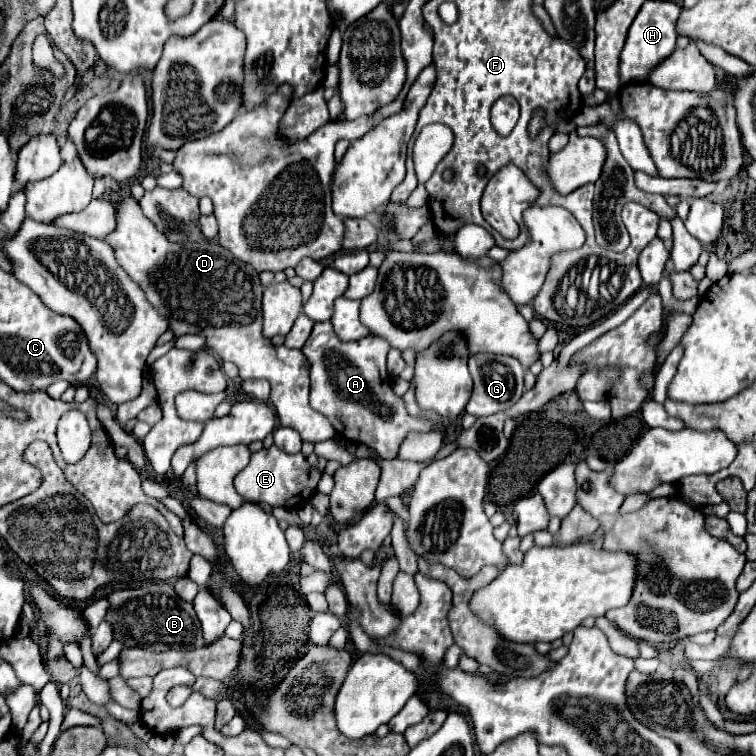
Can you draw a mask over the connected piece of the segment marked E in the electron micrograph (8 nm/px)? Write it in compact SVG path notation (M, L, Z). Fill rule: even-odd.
M270 446L250 456L250 464L236 478L236 490L248 502L264 502L274 508L298 508L314 494L318 480L320 472L312 470L302 454L286 454L278 446Z

